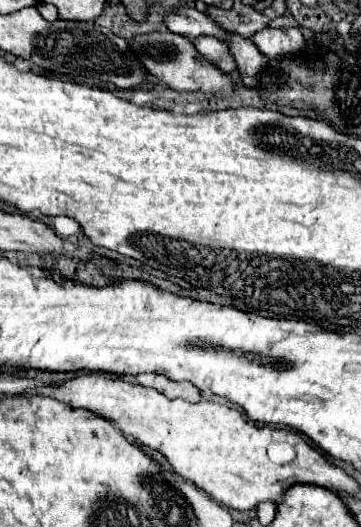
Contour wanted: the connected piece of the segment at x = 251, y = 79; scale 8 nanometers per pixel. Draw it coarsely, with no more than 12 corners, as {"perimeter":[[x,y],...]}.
{"perimeter":[[233,34],[227,44],[243,84],[257,88],[267,58],[251,40]]}

